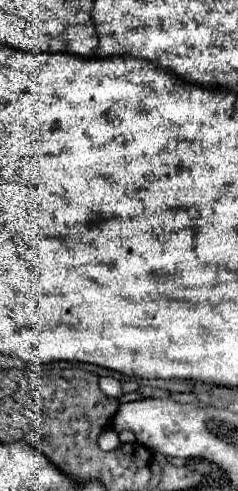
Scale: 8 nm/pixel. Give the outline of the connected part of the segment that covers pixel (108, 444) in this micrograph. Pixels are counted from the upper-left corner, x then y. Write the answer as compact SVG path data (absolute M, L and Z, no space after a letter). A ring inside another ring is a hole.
M110 429L102 431L100 437L98 437L98 445L100 445L100 449L104 449L104 451L107 452L114 451L114 449L120 447L121 444L118 433L116 433L116 431L110 431Z

